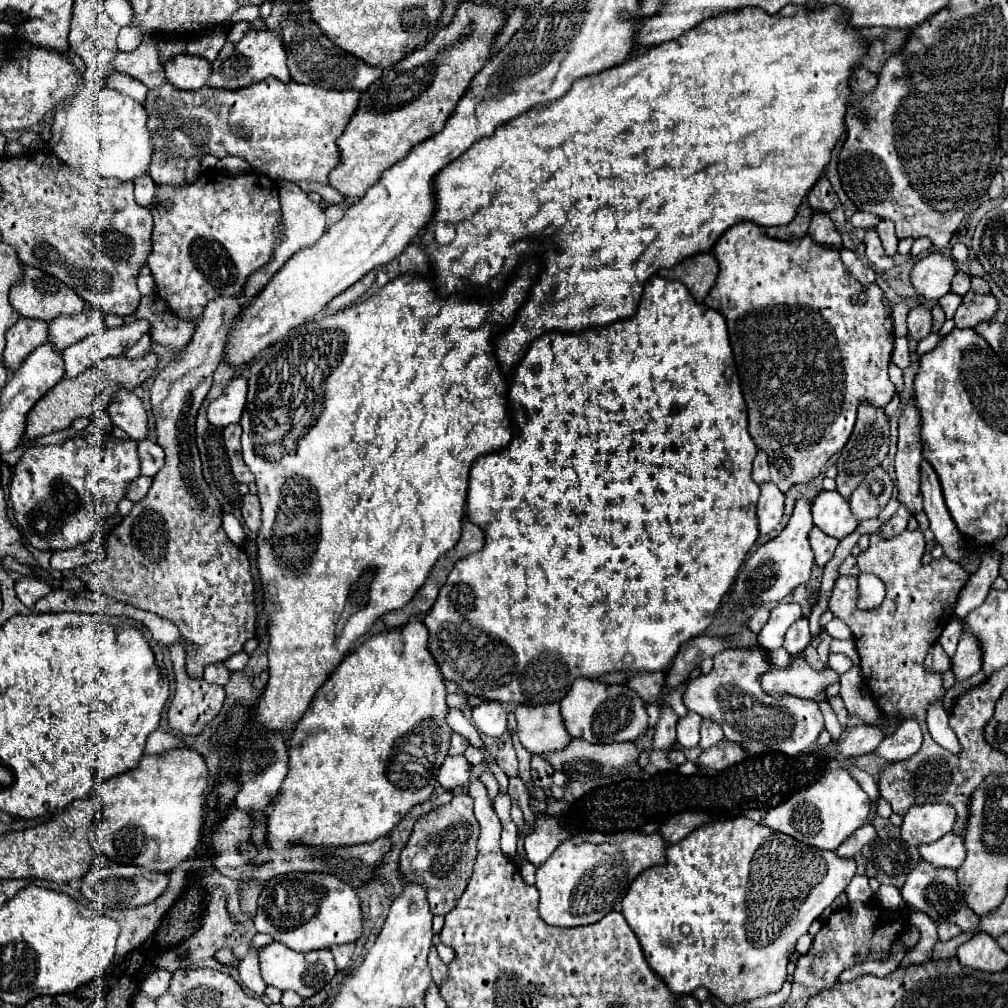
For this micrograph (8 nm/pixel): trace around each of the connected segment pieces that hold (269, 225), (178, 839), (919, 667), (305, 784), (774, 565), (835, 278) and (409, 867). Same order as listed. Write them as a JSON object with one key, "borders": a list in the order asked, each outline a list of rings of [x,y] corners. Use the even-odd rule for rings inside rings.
{"borders":[[[[206,170],[188,186],[158,184],[152,204],[148,206],[154,218],[152,254],[148,268],[156,282],[156,292],[166,300],[170,310],[182,318],[202,316],[208,300],[218,296],[240,296],[248,276],[270,260],[274,242],[278,242],[278,184],[258,172],[242,178],[226,178],[220,170]]],[[[174,748],[156,756],[146,754],[136,768],[100,784],[102,820],[94,850],[114,864],[170,872],[196,854],[208,786],[206,762],[196,750]]],[[[904,530],[898,538],[878,538],[876,534],[870,536],[870,546],[868,550],[862,550],[858,556],[858,568],[860,572],[870,572],[878,576],[884,586],[886,586],[886,598],[884,602],[874,610],[874,612],[858,612],[856,610],[856,578],[838,578],[832,598],[830,598],[830,612],[838,618],[842,618],[852,634],[854,634],[854,644],[860,654],[860,672],[866,682],[866,688],[878,706],[880,714],[884,718],[892,720],[918,720],[922,730],[926,728],[926,706],[934,702],[934,696],[942,696],[942,676],[926,672],[924,670],[924,658],[928,654],[928,648],[940,638],[946,622],[954,616],[954,606],[958,592],[964,588],[968,582],[968,572],[958,564],[942,556],[940,560],[932,560],[930,564],[922,564],[924,556],[924,536],[920,530],[908,532]]],[[[412,616],[402,628],[374,634],[350,652],[322,690],[318,690],[312,710],[298,722],[290,738],[288,776],[264,812],[272,848],[286,848],[290,842],[308,846],[374,842],[386,836],[414,806],[426,802],[438,784],[438,768],[450,750],[452,728],[446,722],[446,694],[438,662],[428,650],[424,616]]],[[[800,500],[790,516],[790,522],[786,528],[766,544],[762,544],[742,566],[732,590],[728,592],[728,602],[722,604],[718,616],[730,618],[744,610],[752,610],[754,604],[770,604],[784,600],[788,594],[794,592],[794,588],[802,586],[810,580],[810,570],[814,564],[814,554],[808,544],[808,532],[812,528],[812,516],[810,516],[810,500]]],[[[740,222],[722,234],[712,254],[718,260],[720,272],[704,304],[726,318],[748,406],[750,436],[768,454],[772,482],[782,492],[788,492],[796,484],[812,482],[828,458],[844,448],[862,402],[886,408],[892,400],[894,384],[888,378],[894,350],[892,308],[882,302],[884,292],[878,284],[862,286],[850,278],[838,258],[838,250],[814,242],[808,234],[792,242],[782,242],[768,238],[754,222]],[[862,290],[868,294],[868,302],[858,308],[854,298]]],[[[466,794],[454,796],[450,804],[424,814],[414,832],[402,850],[400,870],[408,882],[422,880],[428,888],[428,902],[432,914],[446,914],[458,902],[466,884],[470,880],[470,870],[474,866],[476,854],[476,838],[478,838],[478,822],[474,818],[472,798]]]]}

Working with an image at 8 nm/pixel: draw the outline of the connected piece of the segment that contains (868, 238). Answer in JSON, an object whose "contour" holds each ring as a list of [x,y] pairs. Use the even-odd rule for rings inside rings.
{"contour":[[[870,228],[866,230],[866,236],[864,236],[864,244],[866,244],[866,258],[880,270],[888,270],[894,266],[892,258],[884,254],[884,248],[882,248],[882,242],[876,234],[876,228]]]}

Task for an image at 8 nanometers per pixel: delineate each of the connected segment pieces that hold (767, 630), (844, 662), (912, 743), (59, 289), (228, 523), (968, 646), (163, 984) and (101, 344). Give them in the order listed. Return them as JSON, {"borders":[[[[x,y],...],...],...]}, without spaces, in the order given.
{"borders":[[[[778,604],[770,610],[766,626],[758,634],[758,644],[766,650],[776,650],[782,646],[786,630],[802,618],[802,610],[798,604]]],[[[830,654],[828,666],[830,666],[832,670],[836,670],[838,674],[844,674],[844,672],[848,672],[854,664],[852,664],[852,660],[850,660],[848,656],[844,656],[844,654]]],[[[902,722],[898,730],[882,740],[876,754],[884,760],[898,762],[910,758],[914,752],[920,750],[922,744],[922,732],[916,722]]],[[[34,268],[24,270],[24,282],[16,284],[10,290],[10,304],[14,306],[14,310],[20,316],[32,318],[32,320],[42,320],[42,322],[52,322],[58,316],[76,316],[76,314],[84,312],[84,308],[86,308],[86,302],[74,290],[70,290],[66,284],[58,282],[56,278],[48,278],[48,274],[44,274],[42,270],[34,270]]],[[[226,512],[222,514],[222,528],[224,528],[226,536],[228,536],[234,544],[242,546],[242,542],[244,542],[244,538],[246,538],[246,534],[244,534],[244,530],[242,530],[240,522],[238,522],[232,514],[226,514]]],[[[962,638],[950,662],[952,662],[952,672],[954,672],[956,682],[964,682],[976,672],[980,672],[978,670],[978,642],[974,642],[974,638]]],[[[154,968],[154,970],[150,970],[150,972],[144,976],[140,990],[142,990],[146,996],[150,996],[150,998],[160,998],[162,994],[168,992],[168,988],[170,988],[170,978],[172,978],[172,974],[170,974],[168,970]]],[[[134,320],[132,324],[124,324],[120,328],[108,328],[102,334],[90,334],[90,338],[76,342],[76,346],[68,346],[62,352],[66,368],[64,378],[76,378],[94,362],[104,358],[122,356],[146,332],[150,332],[150,324],[146,320]]]]}

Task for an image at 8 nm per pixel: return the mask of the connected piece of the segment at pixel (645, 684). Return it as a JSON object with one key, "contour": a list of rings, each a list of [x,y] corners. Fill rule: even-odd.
{"contour":[[[664,672],[630,674],[628,686],[634,688],[642,696],[642,700],[646,700],[648,704],[656,704],[660,710],[672,708],[678,716],[686,716],[686,712],[688,712],[682,702],[682,692],[686,690],[686,682],[682,682],[674,690],[668,690]]]}

